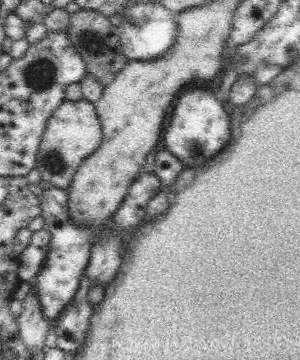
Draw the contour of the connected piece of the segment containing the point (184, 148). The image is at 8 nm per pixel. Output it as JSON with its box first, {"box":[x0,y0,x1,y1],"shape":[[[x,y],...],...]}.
{"box":[164,86,232,169],"shape":[[[196,86],[186,88],[186,92],[175,102],[172,119],[164,133],[166,149],[184,163],[187,169],[205,165],[208,159],[222,151],[232,140],[230,123],[229,105],[218,99],[212,91]]]}

